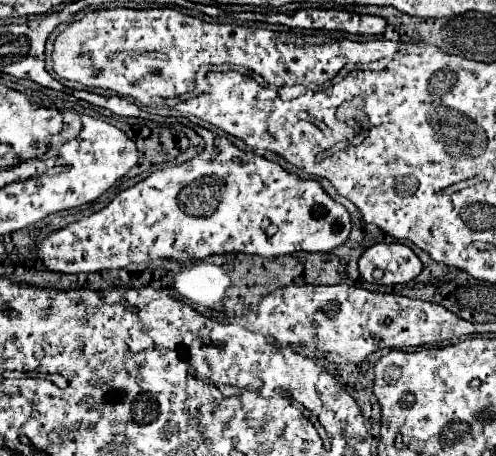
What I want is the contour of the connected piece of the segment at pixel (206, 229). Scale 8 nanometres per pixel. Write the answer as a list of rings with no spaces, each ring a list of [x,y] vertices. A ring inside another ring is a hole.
[[[178,119],[180,123],[192,127],[194,131],[198,131],[198,135],[204,137],[206,141],[206,149],[204,153],[200,153],[198,157],[194,157],[192,161],[188,163],[182,163],[182,165],[176,165],[176,167],[166,167],[166,169],[160,169],[156,173],[152,173],[150,177],[146,177],[144,181],[136,183],[134,187],[122,191],[110,205],[106,205],[102,211],[98,213],[92,213],[90,217],[84,217],[52,235],[48,235],[44,241],[38,243],[38,255],[42,259],[42,263],[46,265],[46,269],[50,271],[60,271],[60,273],[96,273],[96,271],[102,271],[102,269],[122,269],[130,263],[146,263],[146,261],[152,261],[152,259],[170,259],[170,261],[178,261],[178,263],[186,263],[186,261],[198,261],[198,259],[206,259],[210,255],[226,255],[226,253],[246,253],[246,255],[260,255],[260,257],[278,257],[278,255],[288,255],[288,253],[294,253],[294,251],[332,251],[336,249],[338,245],[342,245],[346,241],[346,237],[350,235],[350,215],[348,211],[332,201],[326,191],[320,187],[318,181],[304,181],[300,177],[296,177],[294,173],[288,173],[284,171],[278,163],[274,161],[268,161],[260,155],[254,155],[254,153],[244,153],[240,151],[238,147],[234,147],[228,137],[220,135],[220,133],[214,133],[210,129],[204,129],[204,127],[198,127],[194,125],[192,121],[188,119]],[[268,225],[276,225],[276,233],[272,237],[266,235],[266,229]]]

